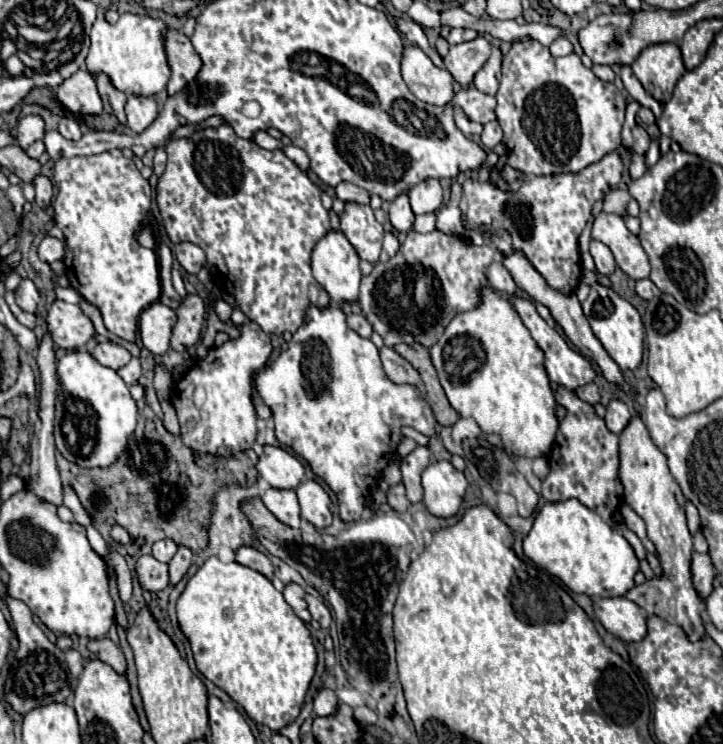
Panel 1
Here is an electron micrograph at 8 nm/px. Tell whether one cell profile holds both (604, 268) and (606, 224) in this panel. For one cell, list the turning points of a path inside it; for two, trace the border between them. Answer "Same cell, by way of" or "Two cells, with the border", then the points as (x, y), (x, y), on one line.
Two cells, with the border (592, 239), (600, 240), (603, 244), (606, 244), (611, 249), (611, 252), (615, 257), (616, 267)

